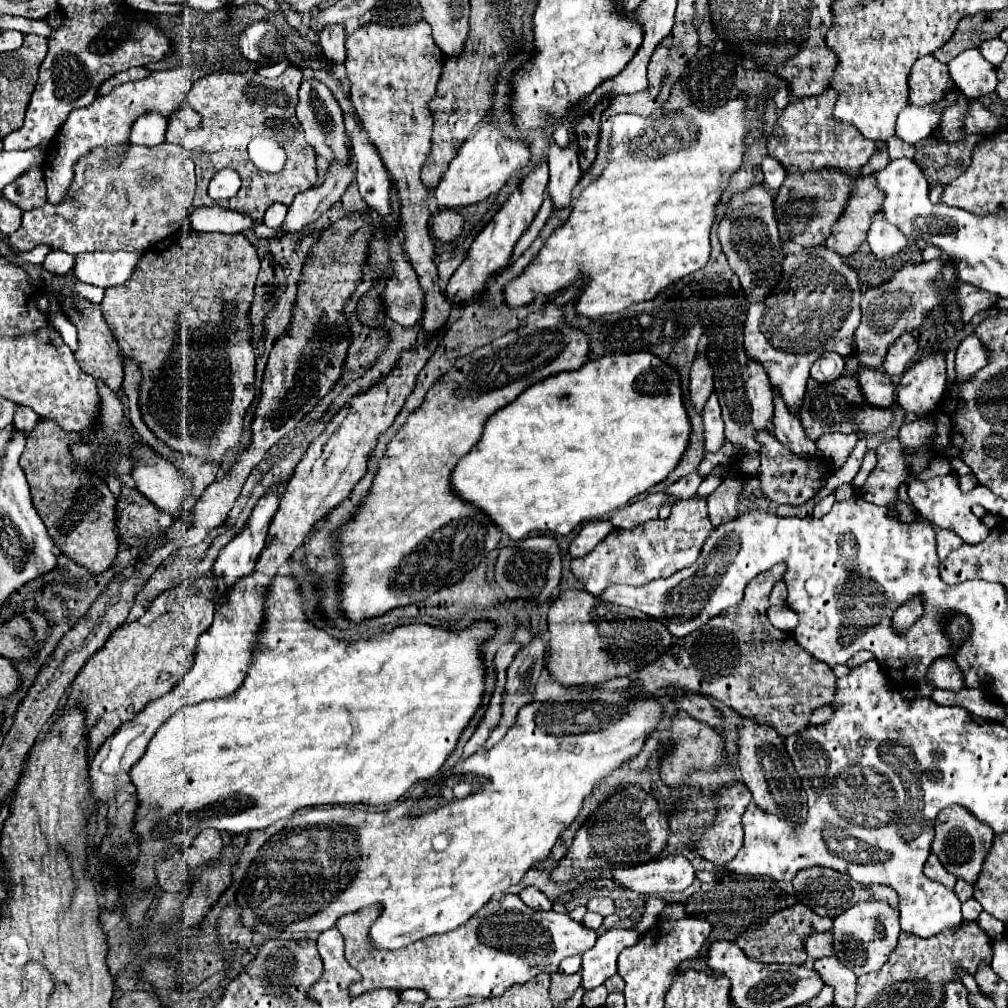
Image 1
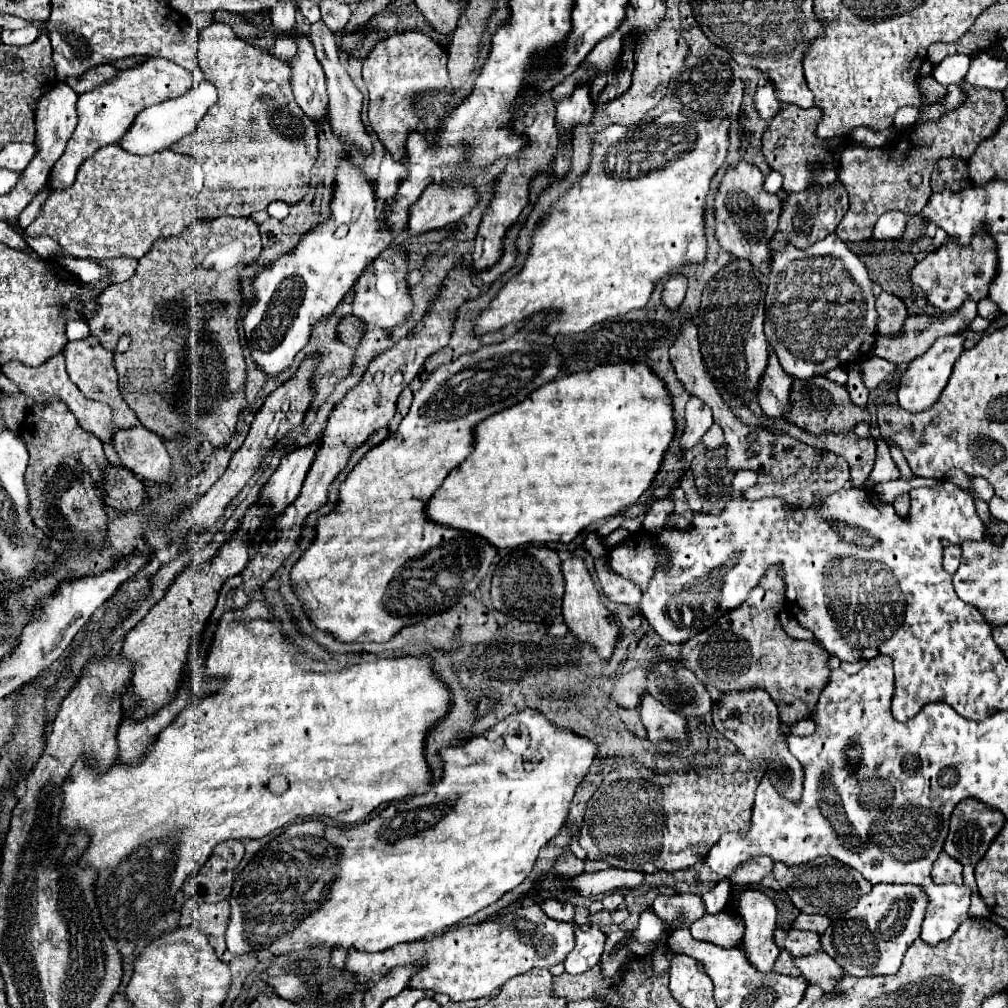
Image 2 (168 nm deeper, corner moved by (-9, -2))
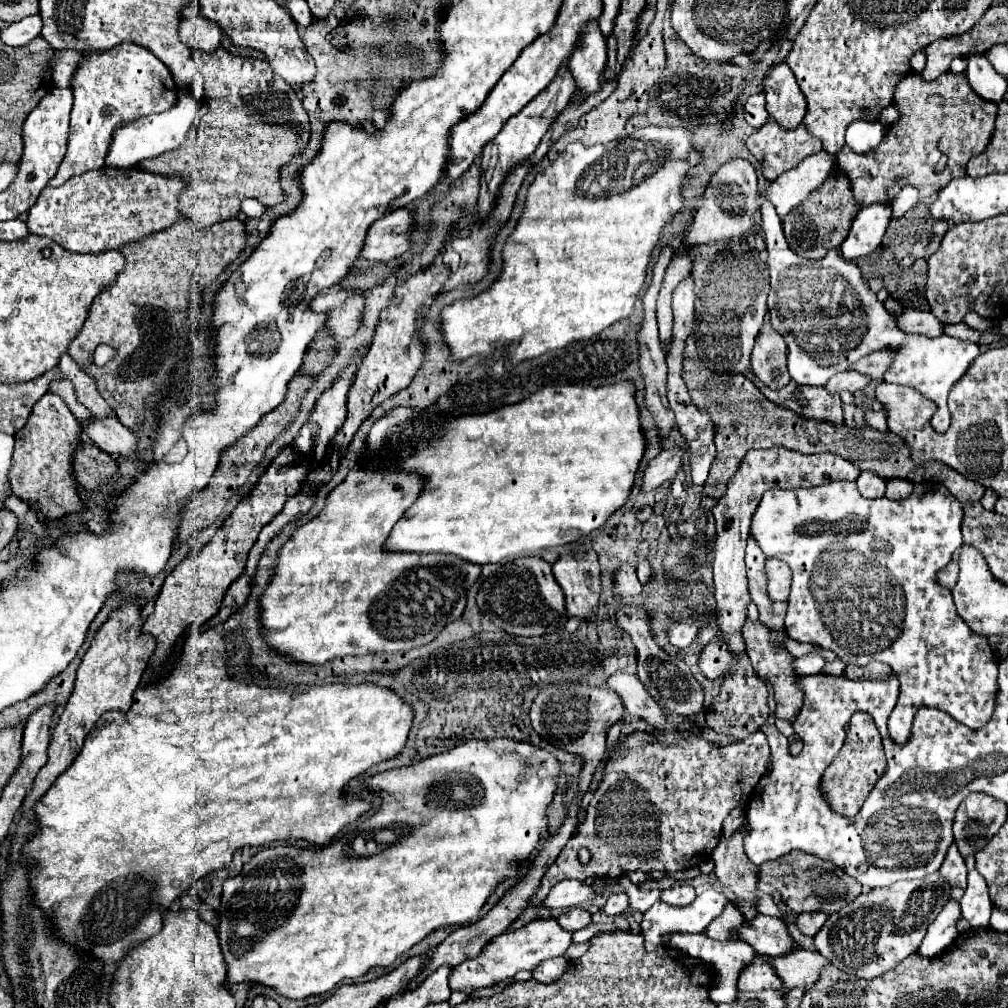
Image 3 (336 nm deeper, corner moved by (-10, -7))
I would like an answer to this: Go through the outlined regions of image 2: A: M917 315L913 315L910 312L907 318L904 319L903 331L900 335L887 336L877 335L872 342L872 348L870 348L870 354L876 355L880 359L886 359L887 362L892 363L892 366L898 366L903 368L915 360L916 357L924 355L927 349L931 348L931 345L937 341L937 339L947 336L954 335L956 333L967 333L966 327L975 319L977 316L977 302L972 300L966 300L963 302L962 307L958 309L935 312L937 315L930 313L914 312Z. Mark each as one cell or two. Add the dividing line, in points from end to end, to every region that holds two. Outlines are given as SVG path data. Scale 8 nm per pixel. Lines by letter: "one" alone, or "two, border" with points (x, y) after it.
A: one

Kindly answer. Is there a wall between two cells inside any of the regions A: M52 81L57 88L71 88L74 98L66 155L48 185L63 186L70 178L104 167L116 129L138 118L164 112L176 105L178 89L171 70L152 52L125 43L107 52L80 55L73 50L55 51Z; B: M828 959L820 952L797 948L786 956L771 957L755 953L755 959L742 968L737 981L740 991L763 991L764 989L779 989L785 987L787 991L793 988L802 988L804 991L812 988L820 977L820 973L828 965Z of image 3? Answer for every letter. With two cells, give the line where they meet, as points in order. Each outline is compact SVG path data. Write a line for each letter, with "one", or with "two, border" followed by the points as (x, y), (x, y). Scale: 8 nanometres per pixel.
A: two, border (83, 55), (79, 66), (71, 77), (71, 87)
B: two, border (770, 958), (768, 961), (783, 986)

